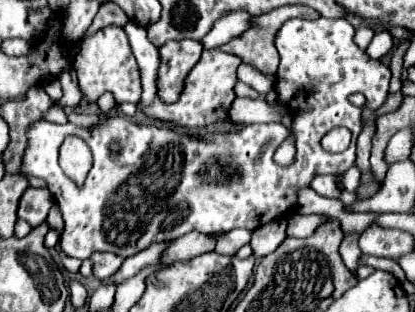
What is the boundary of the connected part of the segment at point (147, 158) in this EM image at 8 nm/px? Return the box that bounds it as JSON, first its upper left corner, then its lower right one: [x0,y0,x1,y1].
[21,18,391,260]

